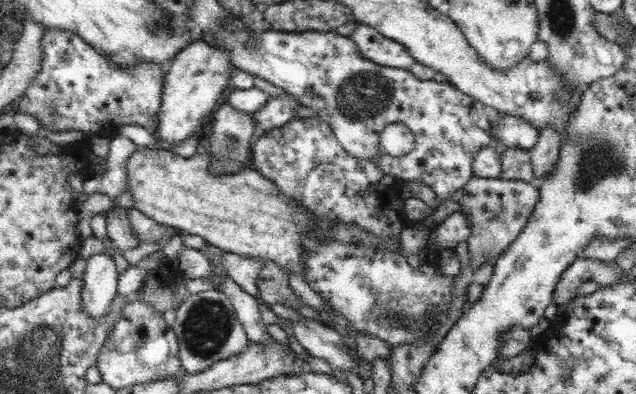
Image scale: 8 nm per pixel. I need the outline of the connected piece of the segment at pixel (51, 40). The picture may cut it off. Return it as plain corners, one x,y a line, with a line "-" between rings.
47,27
45,34
45,63
41,65
41,73
39,73
38,80
28,89
33,92
33,101
25,99
23,97
23,115
31,115
39,122
41,127
50,131
67,131
75,130
82,131
89,136
96,134
97,136
113,136
116,130
121,126
137,125
145,127
149,132
156,133
161,125
161,113
163,113
163,94
165,91
165,85
167,85
167,75
169,75
169,63
159,63
153,60
147,60
147,58
138,58
135,62
128,63
127,66
123,66
123,63
115,63
111,60
107,54
97,52
91,43
87,43
87,40
79,36
78,33
69,29
63,29
61,27

